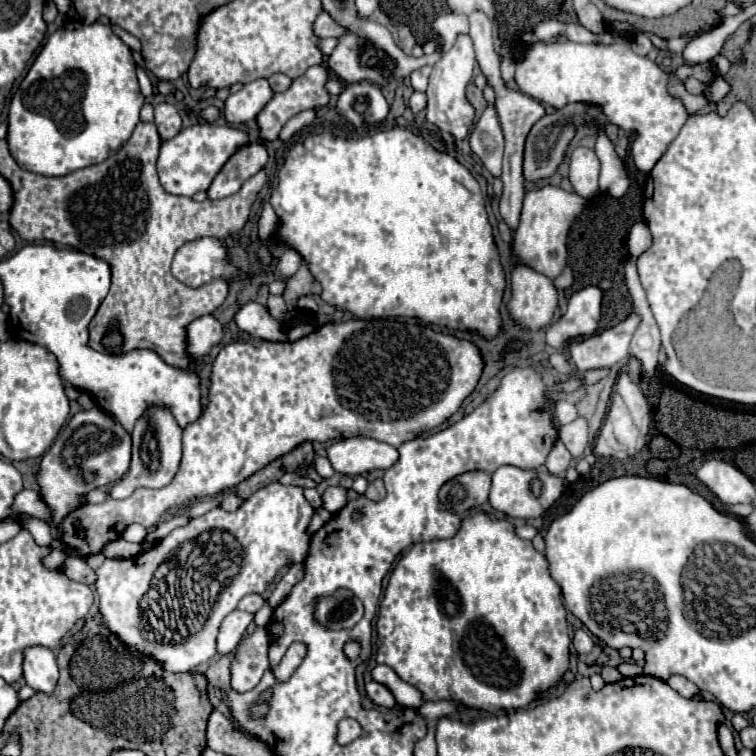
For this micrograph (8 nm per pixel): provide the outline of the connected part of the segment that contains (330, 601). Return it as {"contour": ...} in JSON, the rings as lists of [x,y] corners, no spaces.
{"contour":[[[346,589],[336,591],[328,599],[318,601],[316,619],[324,627],[354,627],[362,619],[362,603]]]}

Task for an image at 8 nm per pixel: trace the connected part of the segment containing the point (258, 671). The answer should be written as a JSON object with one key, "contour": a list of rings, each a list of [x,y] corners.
{"contour":[[[256,627],[250,635],[246,635],[236,649],[236,655],[230,663],[232,687],[240,693],[258,685],[262,675],[270,669],[268,663],[268,637],[266,629]]]}

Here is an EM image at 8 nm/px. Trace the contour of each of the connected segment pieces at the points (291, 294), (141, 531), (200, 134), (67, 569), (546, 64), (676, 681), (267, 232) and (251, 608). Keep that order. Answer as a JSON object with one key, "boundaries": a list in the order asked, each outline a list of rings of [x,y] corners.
{"boundaries":[[[[302,263],[298,273],[290,279],[286,279],[286,289],[284,289],[284,301],[288,305],[288,309],[294,309],[298,299],[304,295],[314,295],[320,291],[320,285],[314,281],[312,273],[308,271],[308,267]]],[[[134,523],[134,525],[130,525],[122,535],[124,535],[126,541],[132,541],[132,543],[144,543],[144,539],[146,539],[146,535],[148,535],[148,529]]],[[[196,123],[188,129],[182,129],[174,139],[162,143],[158,157],[160,183],[172,195],[192,197],[198,191],[206,191],[222,165],[244,145],[250,145],[250,135],[242,127]]],[[[66,559],[62,571],[64,571],[64,575],[68,575],[70,579],[74,579],[78,583],[86,583],[86,585],[96,583],[96,571],[82,559]]],[[[580,43],[534,45],[516,63],[516,83],[526,95],[554,109],[574,101],[600,105],[610,123],[636,133],[631,151],[635,166],[642,173],[652,171],[688,119],[684,105],[676,97],[670,97],[666,89],[666,71],[628,47]]],[[[672,675],[672,677],[668,679],[668,685],[670,685],[674,691],[678,691],[680,695],[688,695],[690,699],[704,699],[702,693],[700,693],[700,689],[698,689],[692,681],[688,681],[686,677],[682,677],[682,675]]],[[[263,204],[263,210],[258,220],[258,237],[268,240],[276,231],[278,217],[270,204]]],[[[246,595],[246,597],[240,599],[238,609],[240,611],[248,611],[248,613],[256,613],[262,605],[264,605],[264,597],[260,597],[260,595]]]]}

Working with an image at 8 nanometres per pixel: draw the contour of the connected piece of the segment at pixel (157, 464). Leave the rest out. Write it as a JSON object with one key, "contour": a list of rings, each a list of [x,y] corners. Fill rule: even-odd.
{"contour":[[[150,405],[134,425],[132,439],[132,469],[122,477],[122,481],[126,481],[126,485],[138,487],[148,485],[150,489],[160,489],[168,485],[174,479],[182,457],[182,429],[176,423],[172,411],[168,407]]]}

